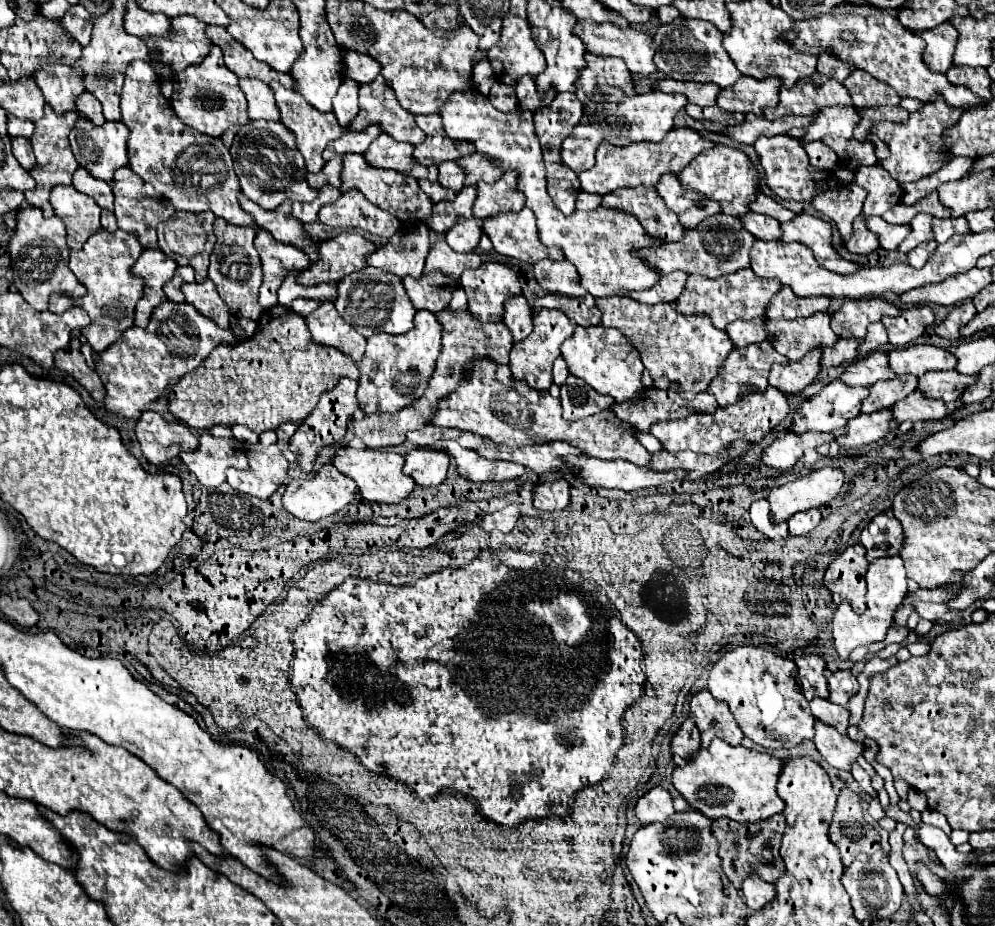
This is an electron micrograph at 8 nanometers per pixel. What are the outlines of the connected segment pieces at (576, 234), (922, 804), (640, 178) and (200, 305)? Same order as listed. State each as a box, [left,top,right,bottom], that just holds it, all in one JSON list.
[[439,88,661,298],[907,788,927,812],[579,128,713,196],[181,280,229,330]]

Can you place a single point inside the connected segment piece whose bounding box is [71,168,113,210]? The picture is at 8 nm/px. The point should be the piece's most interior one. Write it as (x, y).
(82, 181)

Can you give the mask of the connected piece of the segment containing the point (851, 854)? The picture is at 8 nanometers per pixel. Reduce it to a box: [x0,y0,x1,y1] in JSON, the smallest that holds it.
[829,788,881,866]

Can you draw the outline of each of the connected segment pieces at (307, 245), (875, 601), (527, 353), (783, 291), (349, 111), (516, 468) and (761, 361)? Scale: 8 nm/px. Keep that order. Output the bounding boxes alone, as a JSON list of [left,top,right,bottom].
[[239,192,317,262],[833,556,907,658],[509,308,577,390],[765,286,831,320],[333,80,359,128],[445,442,525,482],[709,340,789,406]]

